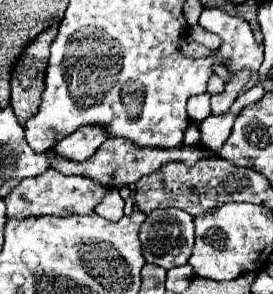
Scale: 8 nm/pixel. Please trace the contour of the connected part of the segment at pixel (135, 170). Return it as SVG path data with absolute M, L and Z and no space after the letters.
M109 138L105 140L99 150L87 158L85 162L69 162L65 158L59 158L53 154L53 150L47 150L51 158L51 166L55 166L63 174L79 174L93 178L97 182L103 182L105 186L119 186L119 184L135 184L141 176L147 176L155 170L159 170L167 162L185 162L185 166L193 166L203 158L203 150L189 148L189 146L177 146L175 150L159 150L159 148L141 148L135 146L135 142L127 142L127 138Z

